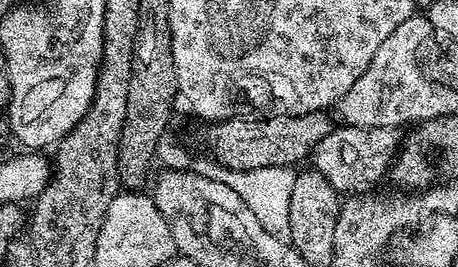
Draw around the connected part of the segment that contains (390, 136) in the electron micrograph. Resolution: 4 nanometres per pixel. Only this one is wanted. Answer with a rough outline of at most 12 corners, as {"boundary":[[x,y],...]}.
{"boundary":[[337,125],[311,156],[338,193],[390,170],[392,127]]}

